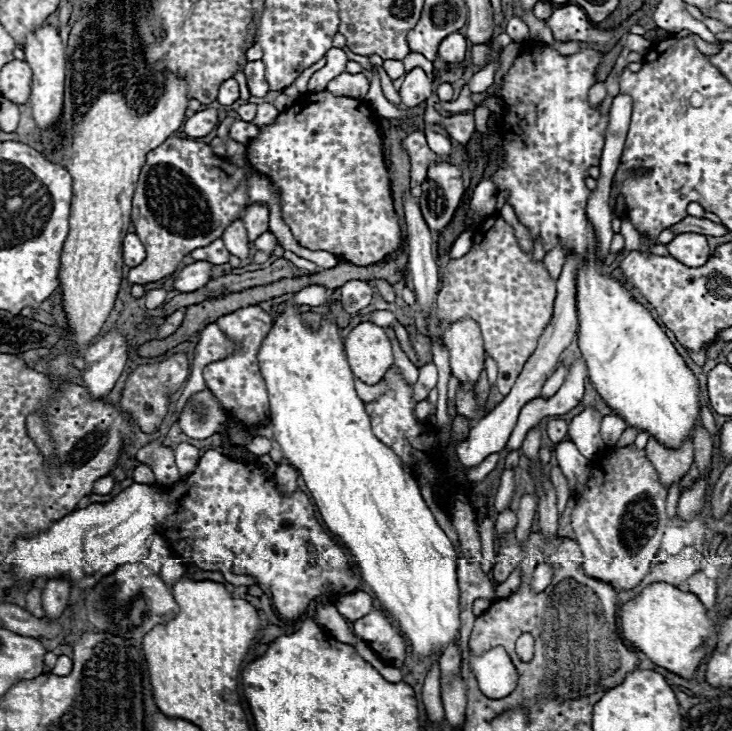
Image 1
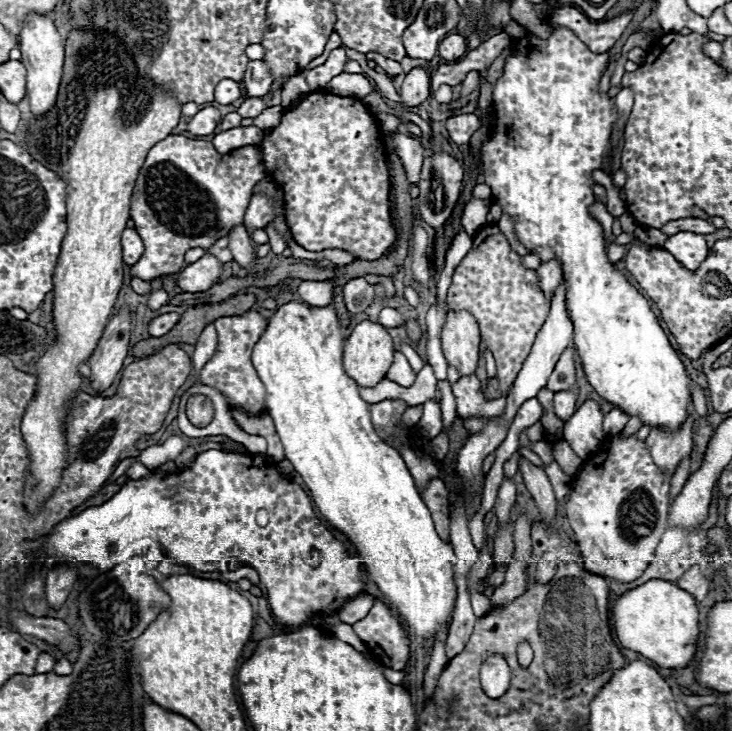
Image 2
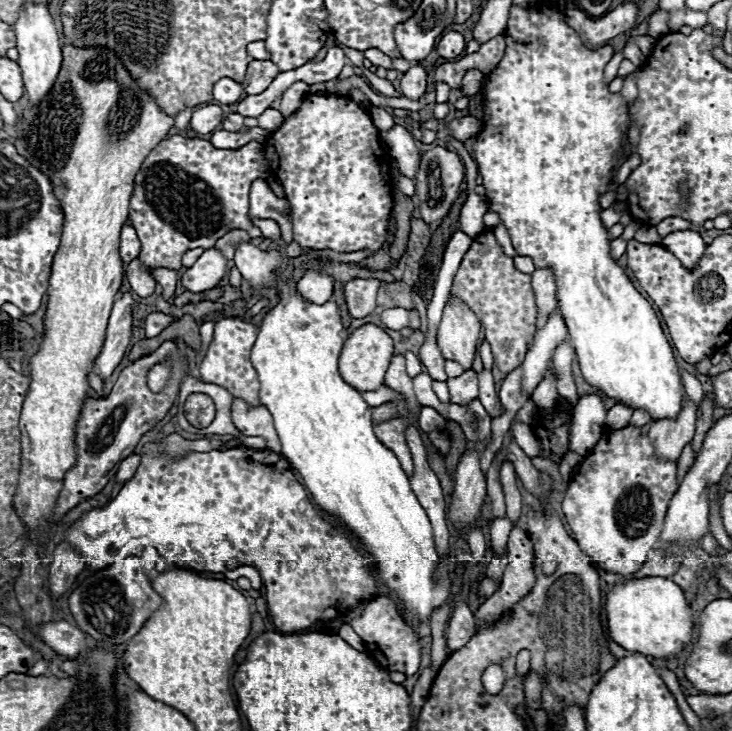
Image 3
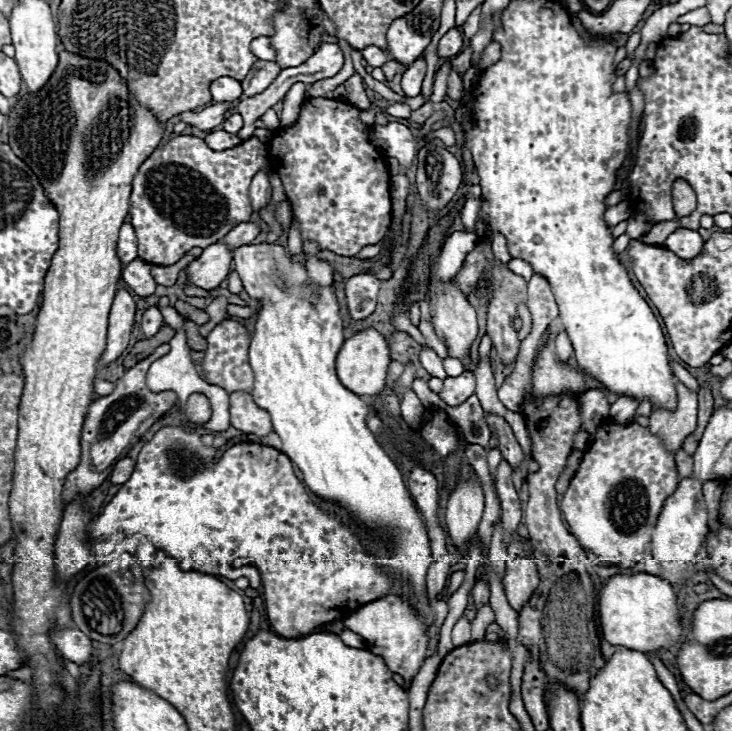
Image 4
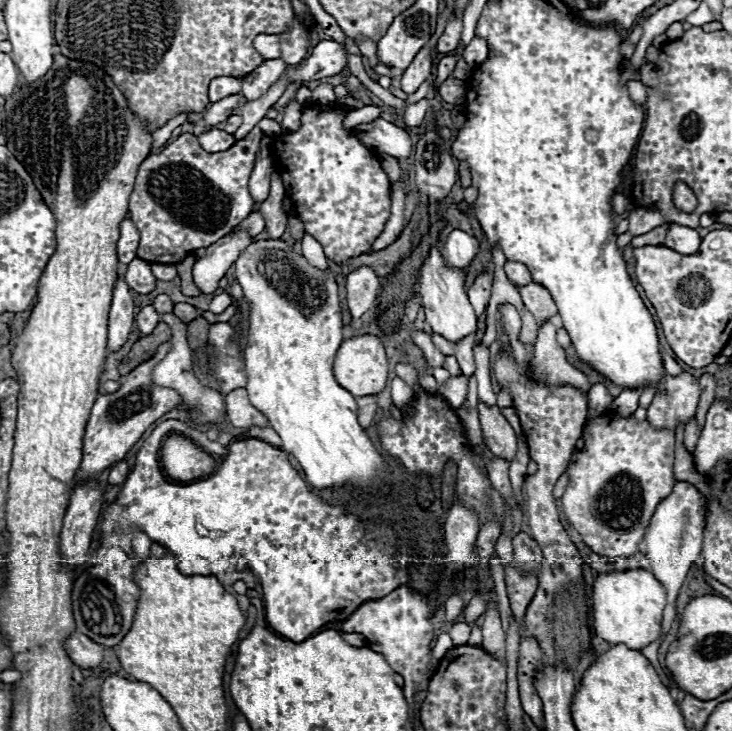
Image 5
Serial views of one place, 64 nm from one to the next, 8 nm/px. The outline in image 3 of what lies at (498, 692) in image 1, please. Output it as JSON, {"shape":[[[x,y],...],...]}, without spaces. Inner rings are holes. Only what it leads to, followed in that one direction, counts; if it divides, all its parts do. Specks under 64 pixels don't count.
{"shape":[[[498,664],[486,668],[486,672],[482,676],[482,682],[484,682],[486,692],[498,694],[502,690],[502,668],[498,668]]]}

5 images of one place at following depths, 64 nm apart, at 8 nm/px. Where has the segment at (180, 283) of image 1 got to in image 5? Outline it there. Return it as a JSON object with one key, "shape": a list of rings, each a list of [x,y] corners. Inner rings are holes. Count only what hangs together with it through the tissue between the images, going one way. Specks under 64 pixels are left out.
{"shape":[[[238,230],[238,232],[226,234],[222,240],[206,248],[206,256],[196,260],[192,268],[192,278],[196,288],[202,294],[212,294],[218,288],[220,278],[236,262],[242,250],[246,250],[246,246],[252,244],[252,240],[254,238],[246,230]]]}

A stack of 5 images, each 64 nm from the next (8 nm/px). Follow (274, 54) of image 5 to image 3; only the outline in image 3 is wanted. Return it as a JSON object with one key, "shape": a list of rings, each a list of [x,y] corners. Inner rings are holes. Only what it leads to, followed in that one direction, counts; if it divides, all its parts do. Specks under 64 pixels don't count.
{"shape":[[[264,40],[250,42],[250,44],[248,44],[248,52],[250,52],[252,58],[260,58],[260,60],[266,60],[266,58],[268,58],[268,52],[266,52],[266,46],[264,46]]]}

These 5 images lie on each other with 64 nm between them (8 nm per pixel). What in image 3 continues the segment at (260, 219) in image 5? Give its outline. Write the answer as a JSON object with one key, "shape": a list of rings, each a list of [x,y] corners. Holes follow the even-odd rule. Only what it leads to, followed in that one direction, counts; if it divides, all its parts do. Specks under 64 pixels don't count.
{"shape":[[[236,228],[236,230],[230,230],[226,236],[222,236],[222,240],[218,240],[216,242],[216,248],[230,260],[232,256],[234,256],[234,250],[236,250],[236,246],[240,244],[240,242],[244,242],[244,240],[250,240],[250,236],[248,236],[248,232],[246,230],[240,230],[240,228]]]}

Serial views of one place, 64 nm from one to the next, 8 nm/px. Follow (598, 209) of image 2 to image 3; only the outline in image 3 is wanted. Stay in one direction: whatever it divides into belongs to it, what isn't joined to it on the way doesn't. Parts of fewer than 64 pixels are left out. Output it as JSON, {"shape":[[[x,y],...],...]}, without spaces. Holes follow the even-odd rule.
{"shape":[[[622,205],[618,206],[618,210],[602,210],[602,222],[604,222],[604,226],[606,228],[610,228],[610,226],[614,226],[614,224],[618,224],[620,222],[620,219],[623,215],[621,213],[623,211]]]}

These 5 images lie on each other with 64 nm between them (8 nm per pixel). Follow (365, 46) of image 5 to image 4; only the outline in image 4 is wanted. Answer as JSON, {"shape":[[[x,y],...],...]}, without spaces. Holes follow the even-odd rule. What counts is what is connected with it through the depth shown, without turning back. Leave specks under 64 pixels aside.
{"shape":[[[366,46],[366,48],[360,50],[360,52],[362,52],[364,60],[368,62],[368,66],[372,66],[372,68],[378,68],[378,66],[382,66],[382,64],[388,62],[388,56],[386,56],[384,50],[380,50],[378,46]]]}

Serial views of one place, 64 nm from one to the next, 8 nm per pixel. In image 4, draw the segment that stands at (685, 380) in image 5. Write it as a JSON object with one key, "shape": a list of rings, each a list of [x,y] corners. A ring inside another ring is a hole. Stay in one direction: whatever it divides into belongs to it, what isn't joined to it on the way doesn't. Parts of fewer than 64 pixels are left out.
{"shape":[[[682,382],[674,384],[678,404],[674,410],[654,408],[650,414],[650,430],[656,436],[662,436],[666,448],[670,452],[676,452],[678,446],[684,442],[688,434],[696,428],[696,408],[698,408],[698,396],[696,392],[688,390]]]}

